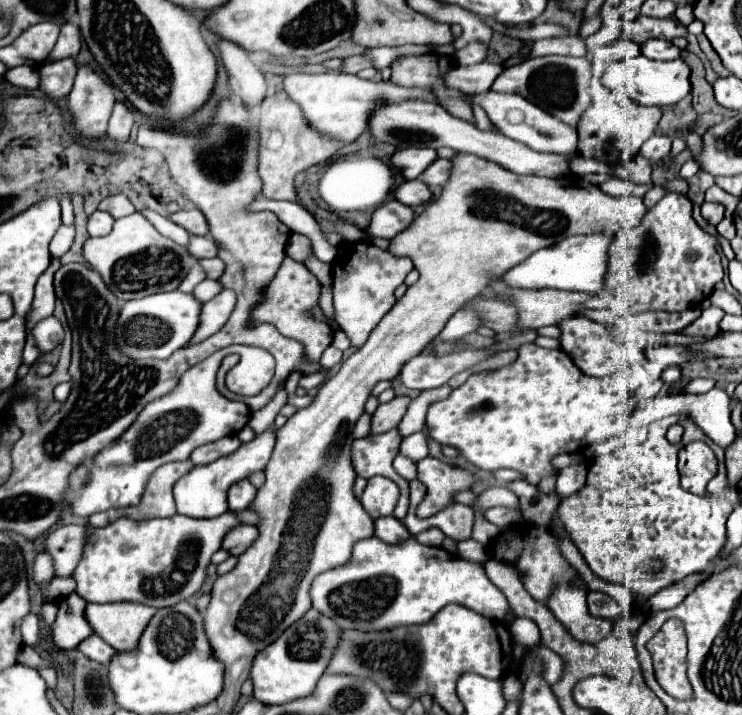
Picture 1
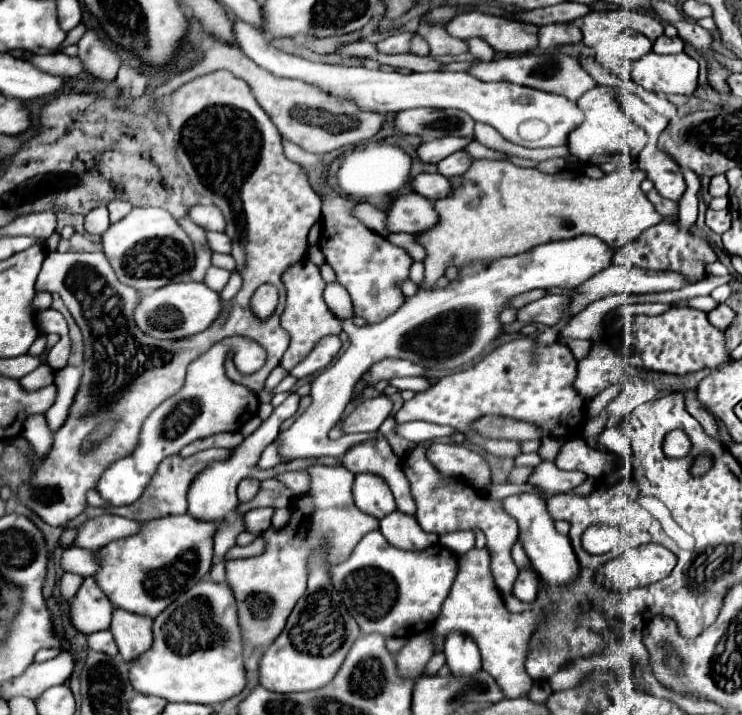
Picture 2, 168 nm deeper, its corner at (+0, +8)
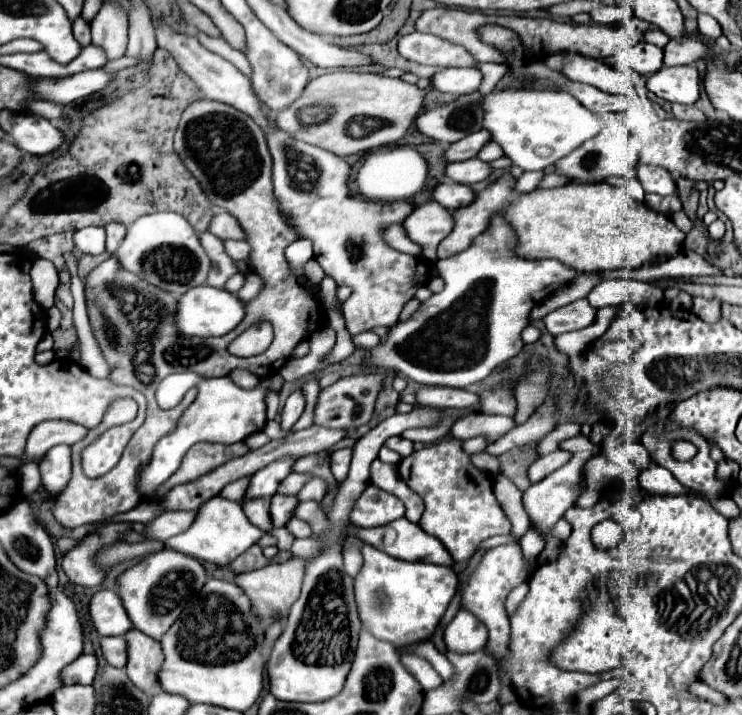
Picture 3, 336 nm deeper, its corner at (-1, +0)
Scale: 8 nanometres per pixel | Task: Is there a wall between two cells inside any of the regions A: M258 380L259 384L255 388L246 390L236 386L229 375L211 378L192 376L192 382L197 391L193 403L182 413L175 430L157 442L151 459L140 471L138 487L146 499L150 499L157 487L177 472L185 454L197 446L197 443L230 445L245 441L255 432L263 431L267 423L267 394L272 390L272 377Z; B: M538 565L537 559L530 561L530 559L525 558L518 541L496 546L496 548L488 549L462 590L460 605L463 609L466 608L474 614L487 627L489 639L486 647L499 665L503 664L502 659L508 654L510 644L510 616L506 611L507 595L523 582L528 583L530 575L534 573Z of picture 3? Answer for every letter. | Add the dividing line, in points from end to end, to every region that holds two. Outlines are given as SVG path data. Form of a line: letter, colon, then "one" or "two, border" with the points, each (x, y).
A: one
B: one

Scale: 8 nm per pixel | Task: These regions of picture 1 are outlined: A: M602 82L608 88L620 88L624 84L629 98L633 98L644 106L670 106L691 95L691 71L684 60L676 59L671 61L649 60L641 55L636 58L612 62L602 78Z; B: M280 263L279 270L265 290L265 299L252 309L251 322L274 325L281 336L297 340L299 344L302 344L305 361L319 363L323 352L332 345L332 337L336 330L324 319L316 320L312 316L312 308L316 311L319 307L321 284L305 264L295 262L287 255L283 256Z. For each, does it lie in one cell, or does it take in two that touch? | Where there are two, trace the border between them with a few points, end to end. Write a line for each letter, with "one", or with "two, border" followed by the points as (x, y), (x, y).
A: one
B: one

